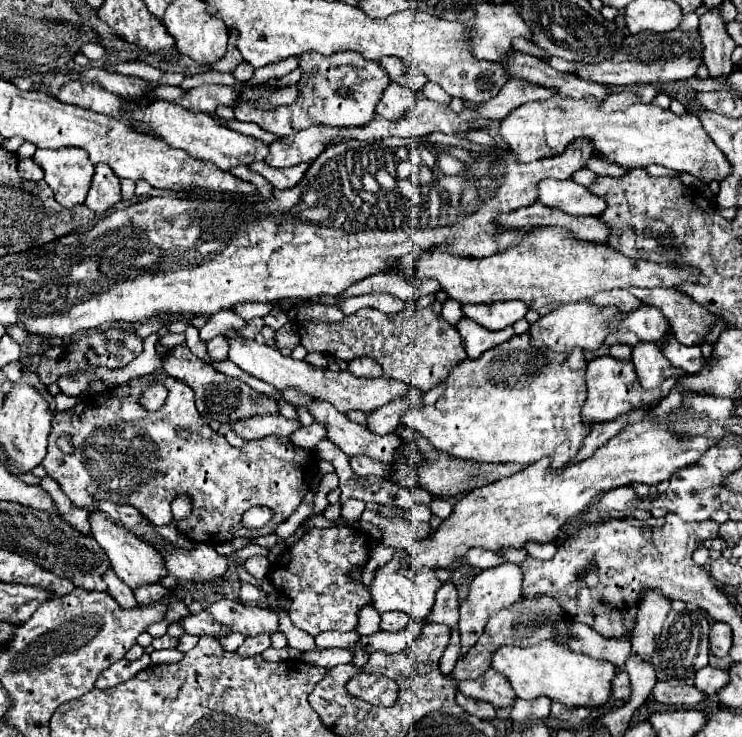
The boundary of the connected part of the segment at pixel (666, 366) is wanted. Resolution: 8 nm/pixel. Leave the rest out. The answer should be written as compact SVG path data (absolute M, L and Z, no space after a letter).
M638 342L632 350L632 364L636 366L640 384L646 390L660 386L666 378L684 376L684 372L676 370L654 342Z

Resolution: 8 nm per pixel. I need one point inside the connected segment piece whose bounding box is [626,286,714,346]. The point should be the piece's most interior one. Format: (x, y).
(689, 322)

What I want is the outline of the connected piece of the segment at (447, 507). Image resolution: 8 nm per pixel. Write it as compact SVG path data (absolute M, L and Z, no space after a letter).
M434 498L428 506L430 506L432 514L434 514L434 516L438 516L438 518L442 518L442 520L444 520L444 518L448 518L448 514L450 514L450 512L452 512L452 508L454 508L454 506L452 506L448 500L444 500L444 498Z

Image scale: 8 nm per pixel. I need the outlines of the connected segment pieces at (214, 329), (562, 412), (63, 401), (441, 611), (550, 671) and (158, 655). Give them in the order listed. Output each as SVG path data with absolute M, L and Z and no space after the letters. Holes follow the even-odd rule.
M220 310L200 328L200 338L206 342L216 334L228 334L230 330L242 330L244 326L246 326L246 320L238 316L234 310Z
M528 334L514 336L502 346L496 346L494 350L488 350L486 354L482 354L482 358L476 358L476 360L466 358L458 362L458 366L450 370L446 378L446 390L438 398L438 402L434 406L424 406L422 410L418 408L408 410L402 418L402 424L406 428L420 432L424 438L428 438L438 452L446 452L454 458L484 462L484 464L528 466L548 456L552 460L552 468L560 468L576 456L576 450L580 448L584 436L590 430L580 418L580 410L586 400L584 372L586 372L586 360L582 350L574 350L574 354L566 354L566 356L564 354L542 356L534 346L528 344ZM520 366L538 366L538 370L526 376L526 372L520 374ZM500 378L520 378L520 380L510 382ZM490 454L498 454L500 460L488 460Z
M58 392L58 394L54 396L54 400L56 400L56 410L60 410L60 412L70 410L70 408L74 408L74 406L80 404L80 398L78 398L78 396L66 396L66 394L62 394L62 392Z
M448 580L440 586L440 590L436 594L436 604L426 618L428 618L428 622L446 624L450 628L454 624L458 624L458 594L456 594L456 586L452 580Z
M546 640L528 648L500 646L492 656L492 668L508 678L518 698L530 700L548 696L568 708L606 704L610 700L610 680L618 672L612 662L578 654L566 644L556 644L554 640Z
M154 650L150 654L152 664L172 664L172 662L180 662L182 660L182 652L178 650Z

